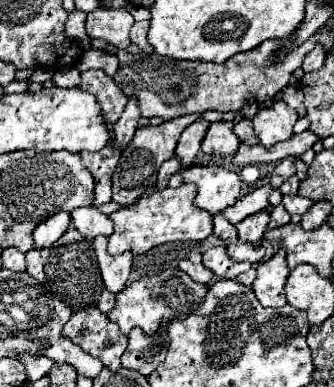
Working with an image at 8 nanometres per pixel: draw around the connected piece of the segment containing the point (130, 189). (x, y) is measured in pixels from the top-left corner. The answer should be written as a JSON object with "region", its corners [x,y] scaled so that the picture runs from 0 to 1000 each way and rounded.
{"region":[[[551,297],[551,302],[527,302],[527,307],[509,307],[509,313],[491,313],[473,328],[449,328],[449,323],[413,328],[401,354],[395,354],[395,364],[389,364],[389,375],[365,390],[365,406],[359,406],[359,416],[347,426],[347,442],[335,452],[335,519],[359,525],[359,530],[413,519],[425,509],[425,499],[467,473],[467,452],[473,452],[479,426],[521,401],[521,385],[527,385],[539,344],[575,313],[587,313],[593,302],[599,297]]]}

